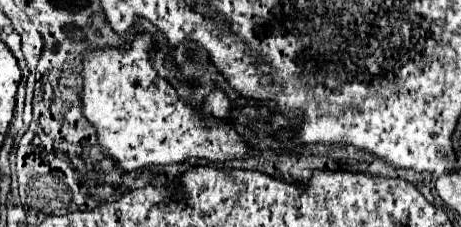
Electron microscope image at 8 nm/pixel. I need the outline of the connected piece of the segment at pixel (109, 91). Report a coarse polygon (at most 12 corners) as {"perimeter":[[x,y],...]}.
{"perimeter":[[151,35],[85,55],[83,115],[125,169],[229,161],[151,67]]}

